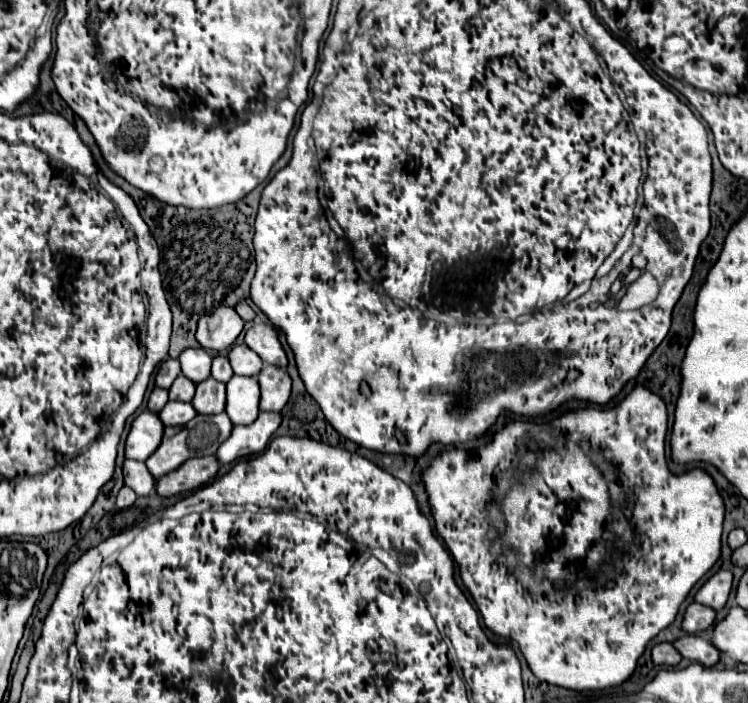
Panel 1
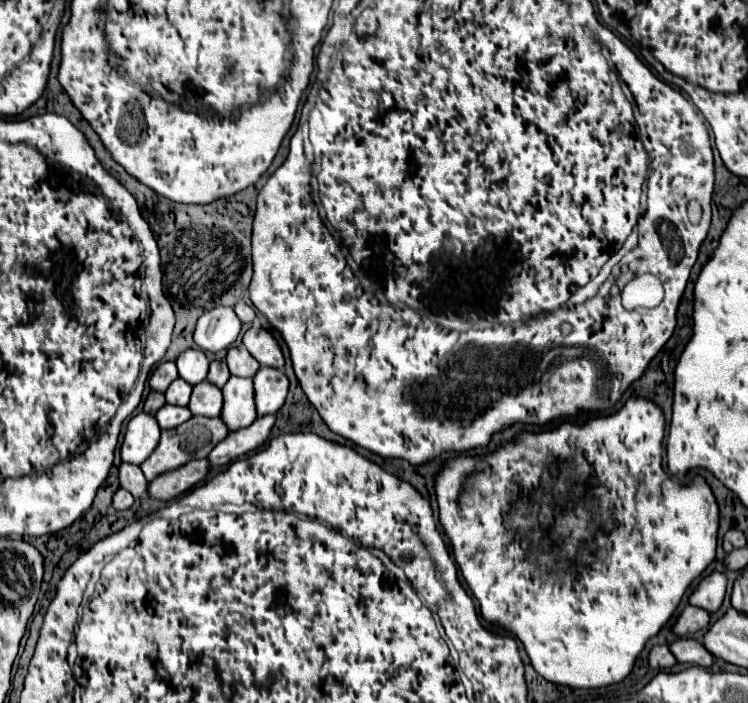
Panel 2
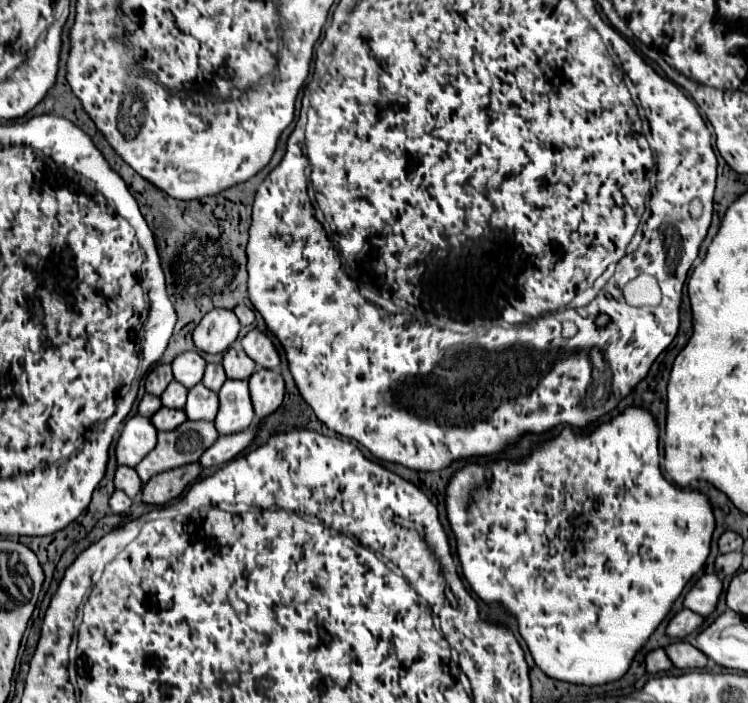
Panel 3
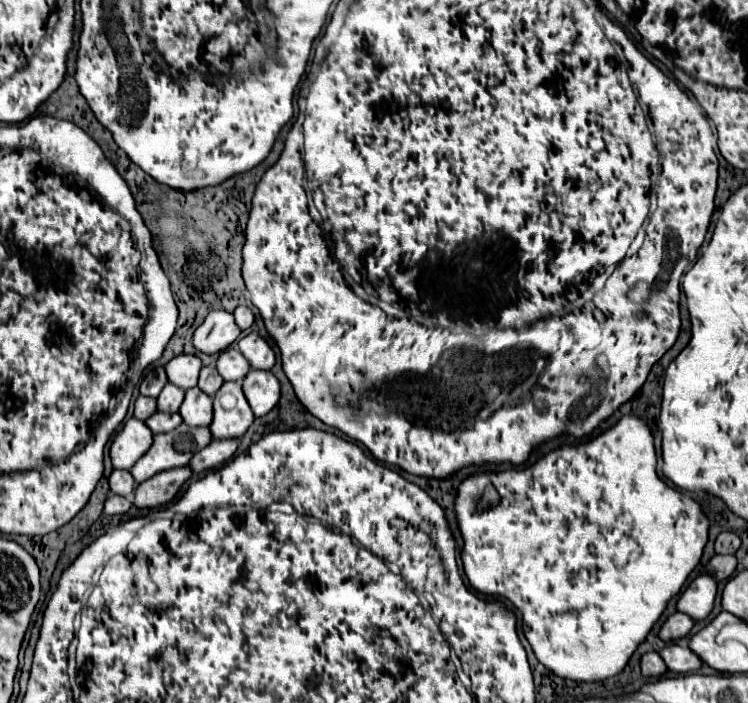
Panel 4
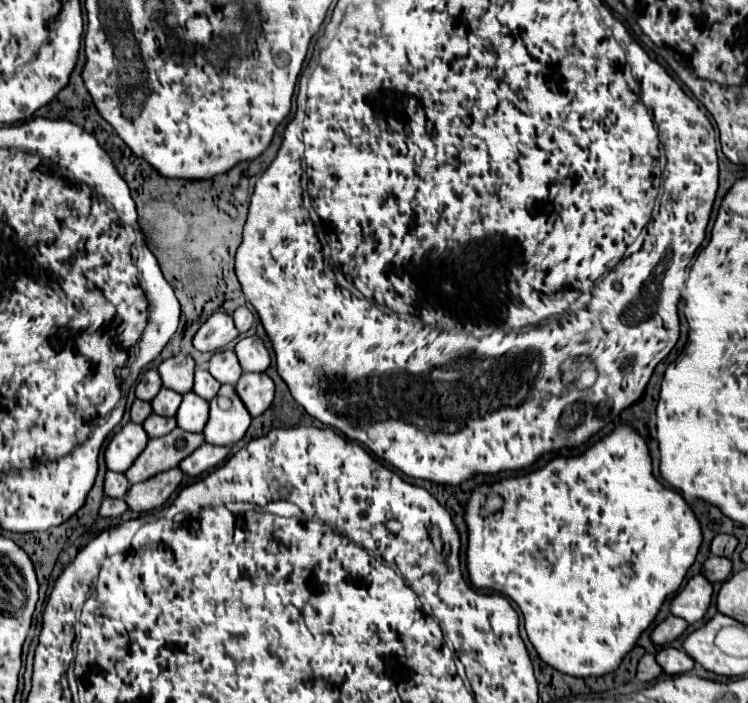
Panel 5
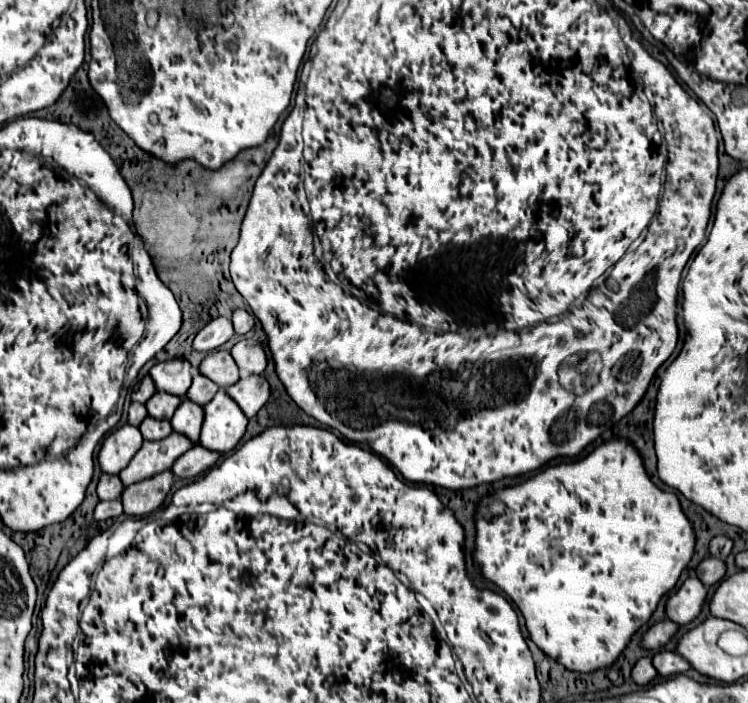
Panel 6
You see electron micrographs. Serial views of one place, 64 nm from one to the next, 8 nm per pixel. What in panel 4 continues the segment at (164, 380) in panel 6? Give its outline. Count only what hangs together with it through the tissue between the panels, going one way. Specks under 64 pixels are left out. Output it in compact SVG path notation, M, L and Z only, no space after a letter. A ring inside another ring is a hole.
M180 354L166 364L168 382L172 382L174 386L180 386L182 390L188 390L196 386L196 378L200 376L200 366L202 366L202 360L198 356Z

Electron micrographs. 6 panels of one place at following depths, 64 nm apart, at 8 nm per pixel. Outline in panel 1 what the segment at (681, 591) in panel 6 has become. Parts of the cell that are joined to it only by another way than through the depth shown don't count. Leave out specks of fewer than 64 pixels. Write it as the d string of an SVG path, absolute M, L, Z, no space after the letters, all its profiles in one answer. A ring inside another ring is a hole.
M720 570L716 572L710 580L706 580L706 584L696 592L694 600L700 604L706 604L714 610L722 610L724 604L728 602L730 590L732 590L732 572L730 570Z

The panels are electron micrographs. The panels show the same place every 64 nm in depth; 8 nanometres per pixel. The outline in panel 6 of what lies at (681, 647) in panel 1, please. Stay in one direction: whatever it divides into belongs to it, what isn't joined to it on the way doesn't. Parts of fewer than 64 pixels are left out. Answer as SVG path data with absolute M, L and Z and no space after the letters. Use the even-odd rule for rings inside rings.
M660 650L652 656L652 662L658 670L660 676L674 676L690 670L690 662L684 660L680 654L670 652L670 650Z

